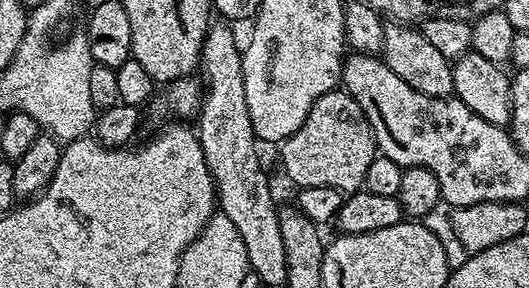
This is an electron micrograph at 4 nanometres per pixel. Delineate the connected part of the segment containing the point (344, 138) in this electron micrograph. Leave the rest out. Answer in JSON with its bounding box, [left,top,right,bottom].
[282,89,376,193]

